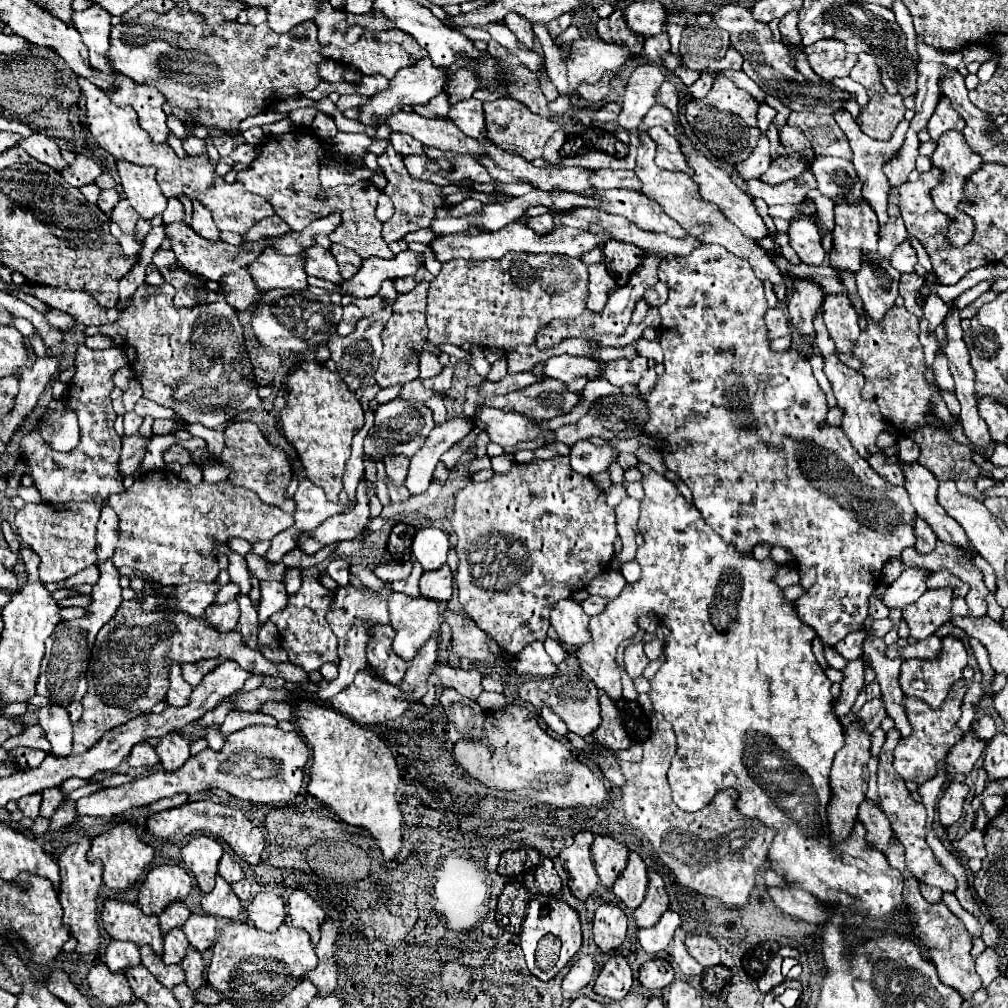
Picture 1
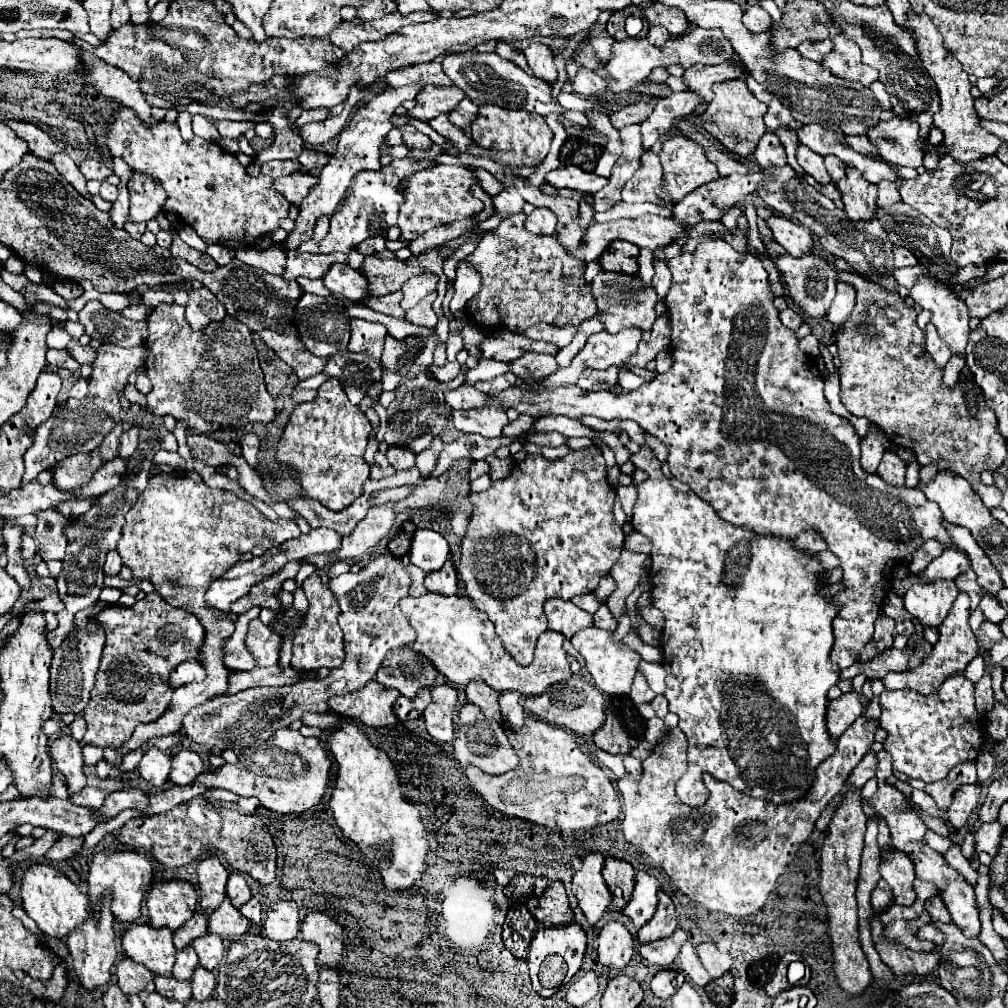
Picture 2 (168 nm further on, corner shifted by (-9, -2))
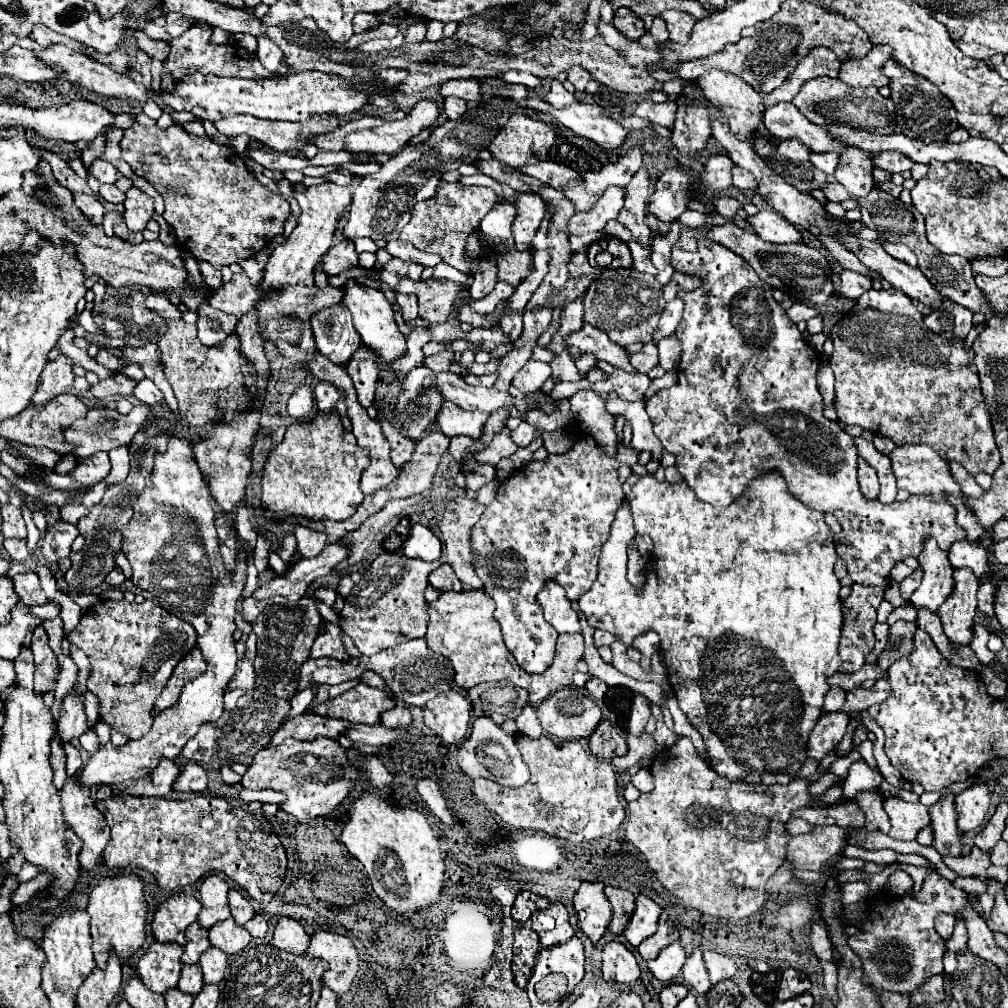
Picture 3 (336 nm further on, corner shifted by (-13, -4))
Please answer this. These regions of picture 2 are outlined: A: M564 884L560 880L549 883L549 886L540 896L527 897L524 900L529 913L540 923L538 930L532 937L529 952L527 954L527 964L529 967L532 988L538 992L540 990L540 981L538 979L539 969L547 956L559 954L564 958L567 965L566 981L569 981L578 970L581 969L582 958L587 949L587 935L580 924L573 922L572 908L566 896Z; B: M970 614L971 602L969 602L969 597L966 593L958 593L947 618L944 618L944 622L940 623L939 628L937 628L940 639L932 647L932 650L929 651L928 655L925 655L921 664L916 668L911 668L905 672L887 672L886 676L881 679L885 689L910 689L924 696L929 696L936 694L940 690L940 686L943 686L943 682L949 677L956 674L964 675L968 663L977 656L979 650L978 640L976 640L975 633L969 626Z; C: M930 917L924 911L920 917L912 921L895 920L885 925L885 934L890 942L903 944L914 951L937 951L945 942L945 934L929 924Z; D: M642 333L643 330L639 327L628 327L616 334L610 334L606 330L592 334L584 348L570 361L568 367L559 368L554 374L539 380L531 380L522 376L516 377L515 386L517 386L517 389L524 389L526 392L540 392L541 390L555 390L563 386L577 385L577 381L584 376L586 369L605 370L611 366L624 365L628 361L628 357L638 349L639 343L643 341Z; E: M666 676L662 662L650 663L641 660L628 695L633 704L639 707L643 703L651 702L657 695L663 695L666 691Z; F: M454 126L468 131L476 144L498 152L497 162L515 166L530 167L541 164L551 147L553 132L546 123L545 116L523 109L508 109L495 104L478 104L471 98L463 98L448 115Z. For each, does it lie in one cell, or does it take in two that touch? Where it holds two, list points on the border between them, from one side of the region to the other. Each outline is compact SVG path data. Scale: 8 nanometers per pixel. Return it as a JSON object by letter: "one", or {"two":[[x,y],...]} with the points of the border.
{"A":{"two":[[572,922],[551,926],[540,924]]},"B":"one","C":{"two":[[928,924],[922,925],[914,934],[920,939],[931,941],[937,947]]},"D":"one","E":{"two":[[639,671],[644,675],[649,687],[657,694]]},"F":{"two":[[479,104],[478,116],[470,125],[469,130]]}}

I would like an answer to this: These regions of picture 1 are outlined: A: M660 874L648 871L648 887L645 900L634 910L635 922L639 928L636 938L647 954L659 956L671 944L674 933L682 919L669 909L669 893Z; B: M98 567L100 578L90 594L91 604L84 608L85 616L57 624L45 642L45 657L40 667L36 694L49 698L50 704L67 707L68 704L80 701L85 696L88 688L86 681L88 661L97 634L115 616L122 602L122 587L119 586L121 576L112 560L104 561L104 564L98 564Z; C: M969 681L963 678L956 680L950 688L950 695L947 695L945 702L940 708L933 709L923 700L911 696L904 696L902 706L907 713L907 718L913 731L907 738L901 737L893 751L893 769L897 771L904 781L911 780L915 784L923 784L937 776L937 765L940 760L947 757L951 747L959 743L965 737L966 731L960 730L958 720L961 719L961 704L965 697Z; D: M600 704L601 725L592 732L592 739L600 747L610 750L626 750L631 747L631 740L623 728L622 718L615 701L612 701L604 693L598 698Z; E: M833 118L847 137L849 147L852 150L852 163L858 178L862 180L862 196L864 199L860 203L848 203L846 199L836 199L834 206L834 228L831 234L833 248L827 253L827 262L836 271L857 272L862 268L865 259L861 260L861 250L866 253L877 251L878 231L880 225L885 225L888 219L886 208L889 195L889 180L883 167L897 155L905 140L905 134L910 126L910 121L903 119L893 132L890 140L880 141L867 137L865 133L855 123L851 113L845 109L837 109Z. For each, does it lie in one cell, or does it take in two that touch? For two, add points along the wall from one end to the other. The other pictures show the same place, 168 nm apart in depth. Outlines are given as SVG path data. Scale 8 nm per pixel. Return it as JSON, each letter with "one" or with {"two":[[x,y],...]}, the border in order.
{"A":{"two":[[668,908],[653,925],[639,929]]},"B":"one","C":"one","D":"one","E":{"two":[[863,199],[870,205],[880,224]]}}

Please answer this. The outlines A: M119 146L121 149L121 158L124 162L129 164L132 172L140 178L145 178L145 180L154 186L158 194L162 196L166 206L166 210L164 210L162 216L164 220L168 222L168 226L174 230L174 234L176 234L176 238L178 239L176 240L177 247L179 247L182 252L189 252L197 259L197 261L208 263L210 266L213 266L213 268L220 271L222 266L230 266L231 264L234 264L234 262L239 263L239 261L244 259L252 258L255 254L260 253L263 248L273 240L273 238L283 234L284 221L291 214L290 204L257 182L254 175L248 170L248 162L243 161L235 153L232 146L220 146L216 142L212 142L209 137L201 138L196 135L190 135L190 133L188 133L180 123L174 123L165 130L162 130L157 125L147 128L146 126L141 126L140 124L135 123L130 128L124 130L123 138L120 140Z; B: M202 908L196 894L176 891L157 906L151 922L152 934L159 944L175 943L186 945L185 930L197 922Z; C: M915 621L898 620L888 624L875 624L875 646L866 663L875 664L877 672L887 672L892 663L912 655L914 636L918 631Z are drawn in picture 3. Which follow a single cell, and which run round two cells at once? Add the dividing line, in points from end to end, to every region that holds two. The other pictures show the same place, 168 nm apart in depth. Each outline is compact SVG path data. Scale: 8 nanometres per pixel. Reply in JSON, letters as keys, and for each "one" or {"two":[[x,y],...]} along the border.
{"A":"one","B":"one","C":{"two":[[889,625],[887,640],[883,649],[876,656],[875,663]]}}

